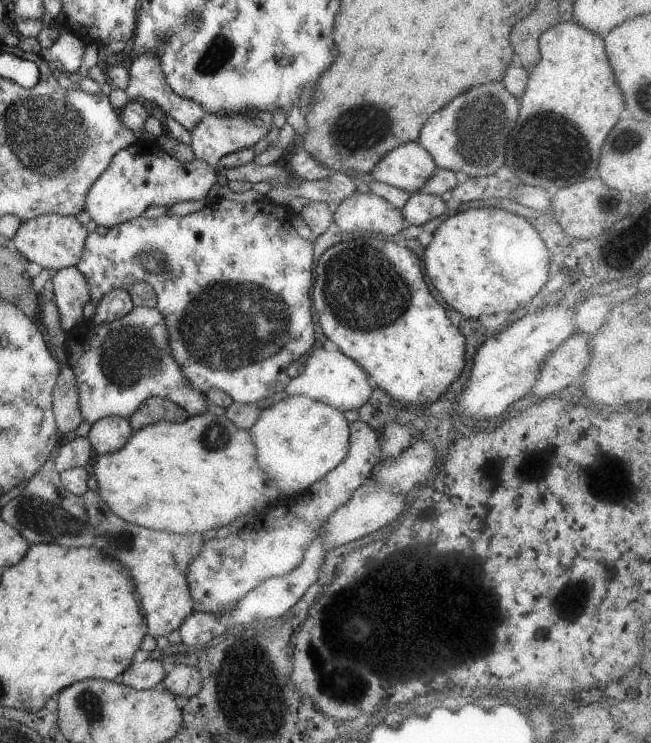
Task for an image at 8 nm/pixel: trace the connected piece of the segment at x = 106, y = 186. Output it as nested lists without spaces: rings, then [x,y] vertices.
[[[150,137],[140,138],[134,144],[117,152],[109,167],[94,181],[85,196],[85,210],[97,226],[115,227],[127,220],[139,217],[150,206],[172,206],[184,200],[202,200],[212,190],[217,180],[217,169],[206,161],[194,159],[180,162],[163,151]]]

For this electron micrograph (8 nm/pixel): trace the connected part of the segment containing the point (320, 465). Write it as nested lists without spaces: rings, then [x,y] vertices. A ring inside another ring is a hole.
[[[288,395],[283,401],[264,409],[250,430],[259,465],[267,472],[271,483],[279,488],[281,496],[292,498],[300,490],[308,490],[311,484],[326,476],[347,457],[350,446],[349,424],[342,411],[329,404],[304,395]]]

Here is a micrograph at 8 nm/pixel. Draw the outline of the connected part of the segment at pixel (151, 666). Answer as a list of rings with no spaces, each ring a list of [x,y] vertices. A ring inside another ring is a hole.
[[[146,659],[141,663],[130,665],[122,674],[119,674],[113,681],[122,683],[136,690],[144,690],[160,687],[165,677],[164,666],[161,661]]]

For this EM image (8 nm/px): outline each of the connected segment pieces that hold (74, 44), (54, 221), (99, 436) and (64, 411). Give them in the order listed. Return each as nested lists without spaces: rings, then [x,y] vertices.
[[[66,28],[59,34],[59,38],[50,46],[43,48],[39,55],[48,62],[60,62],[68,75],[75,76],[76,70],[83,65],[82,54],[87,44],[74,32]]]
[[[45,214],[23,221],[10,240],[11,247],[29,262],[40,264],[43,269],[57,271],[77,266],[84,250],[85,238],[90,232],[76,217],[70,215]]]
[[[104,417],[92,425],[87,439],[94,456],[105,455],[121,449],[130,440],[133,431],[127,418]]]
[[[68,366],[60,368],[53,390],[53,413],[60,434],[68,434],[82,424],[77,380]]]

